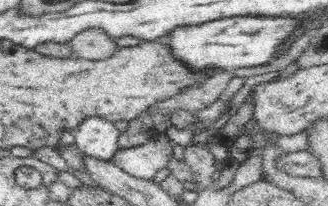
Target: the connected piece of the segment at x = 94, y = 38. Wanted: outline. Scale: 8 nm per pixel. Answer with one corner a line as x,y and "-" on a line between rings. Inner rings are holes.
102,28
77,33
69,42
73,56
85,60
103,60
121,48

